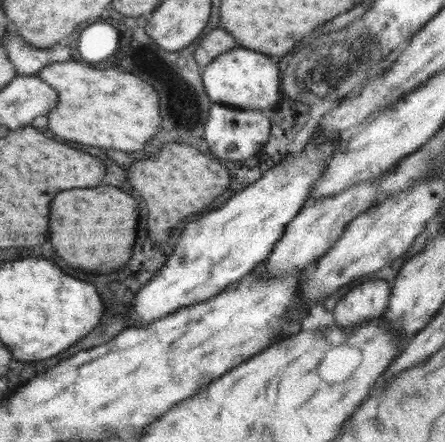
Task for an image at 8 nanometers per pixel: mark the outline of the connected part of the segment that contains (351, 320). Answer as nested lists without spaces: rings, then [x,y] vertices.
[[[370,280],[352,288],[333,310],[336,328],[348,330],[356,324],[378,319],[387,310],[390,299],[388,282]]]

